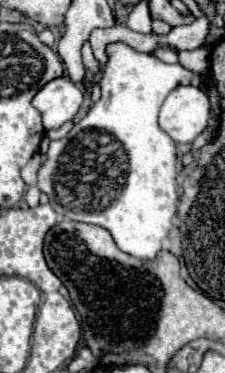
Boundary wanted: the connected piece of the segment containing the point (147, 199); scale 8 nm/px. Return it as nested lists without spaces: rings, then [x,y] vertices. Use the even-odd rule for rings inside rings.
[[[113,43],[107,47],[107,55],[109,55],[109,61],[103,69],[103,77],[101,77],[101,99],[91,107],[91,111],[87,113],[87,117],[75,121],[73,129],[69,131],[67,137],[59,139],[59,141],[51,141],[49,145],[49,151],[45,153],[45,163],[41,165],[39,169],[39,181],[37,181],[37,187],[41,193],[45,193],[49,197],[49,203],[51,207],[65,215],[67,219],[71,221],[81,221],[81,223],[91,223],[91,225],[99,225],[103,229],[107,229],[113,237],[113,241],[117,243],[117,247],[123,251],[123,253],[129,253],[137,259],[143,259],[143,261],[151,261],[157,257],[157,253],[161,251],[163,247],[163,239],[169,235],[171,227],[173,227],[173,215],[177,211],[177,201],[179,201],[179,195],[177,195],[177,147],[175,147],[175,141],[159,129],[157,125],[157,117],[159,117],[159,109],[165,101],[165,97],[177,89],[179,85],[189,85],[191,79],[193,79],[193,73],[187,71],[185,67],[181,65],[167,65],[163,61],[159,61],[157,57],[149,55],[149,53],[137,53],[135,49],[123,45],[123,43]]]

